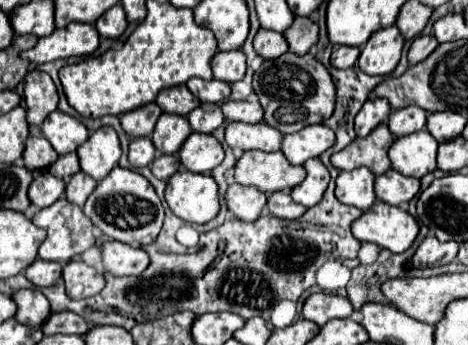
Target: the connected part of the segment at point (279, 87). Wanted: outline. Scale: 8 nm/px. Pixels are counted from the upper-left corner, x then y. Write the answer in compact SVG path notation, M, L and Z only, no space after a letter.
M284 53L278 59L266 59L254 73L254 93L264 109L264 123L280 133L296 133L308 125L324 123L334 113L334 83L328 69L312 55Z

